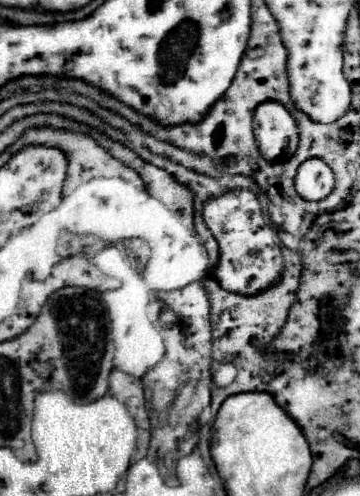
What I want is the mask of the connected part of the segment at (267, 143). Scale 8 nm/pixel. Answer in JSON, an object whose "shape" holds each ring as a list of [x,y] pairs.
{"shape":[[[264,101],[254,111],[254,137],[268,161],[282,161],[298,147],[298,125],[282,103]]]}

